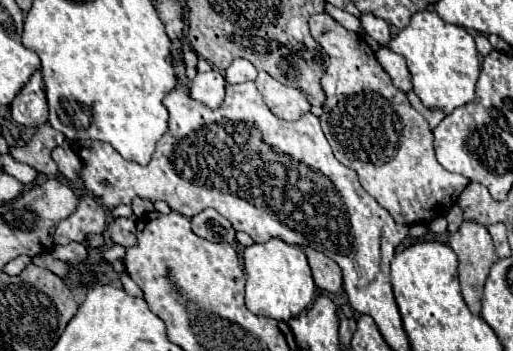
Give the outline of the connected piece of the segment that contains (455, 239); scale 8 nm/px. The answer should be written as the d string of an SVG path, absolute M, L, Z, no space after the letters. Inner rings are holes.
M463 222L459 226L459 230L449 236L449 246L453 248L453 252L459 258L459 282L461 282L463 298L465 298L469 310L477 316L481 312L481 294L483 294L483 286L485 286L485 280L487 280L489 268L493 266L493 262L497 258L493 240L491 240L485 226L475 224L475 222Z

